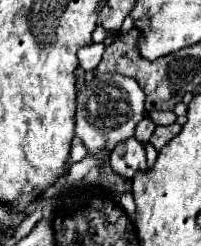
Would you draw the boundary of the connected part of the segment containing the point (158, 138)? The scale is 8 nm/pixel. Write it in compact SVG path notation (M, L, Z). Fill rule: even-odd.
M172 123L172 125L166 125L166 127L156 127L150 143L156 147L156 151L160 151L172 137L176 137L180 133L180 125L178 123Z

